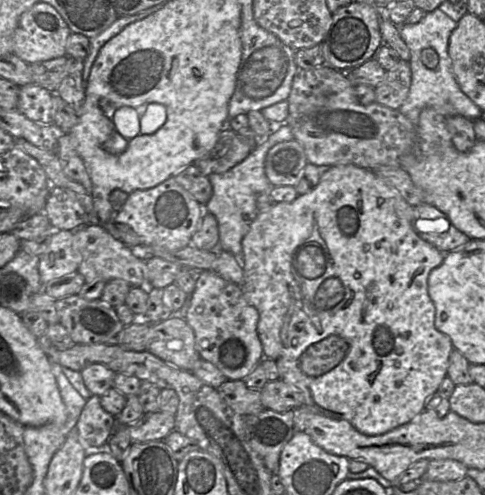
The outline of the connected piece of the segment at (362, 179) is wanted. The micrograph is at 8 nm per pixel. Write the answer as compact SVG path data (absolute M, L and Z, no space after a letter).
M337 165L322 169L319 183L310 192L298 195L292 202L274 203L268 209L259 211L242 240L242 291L247 301L259 313L257 330L264 358L276 362L279 379L303 394L304 405L311 406L316 414L347 420L362 434L381 435L413 421L425 410L427 401L438 391L447 376L450 354L454 349L450 338L435 328L435 306L428 294L429 274L443 259L444 253L424 240L416 231L414 207L373 170L356 165Z

